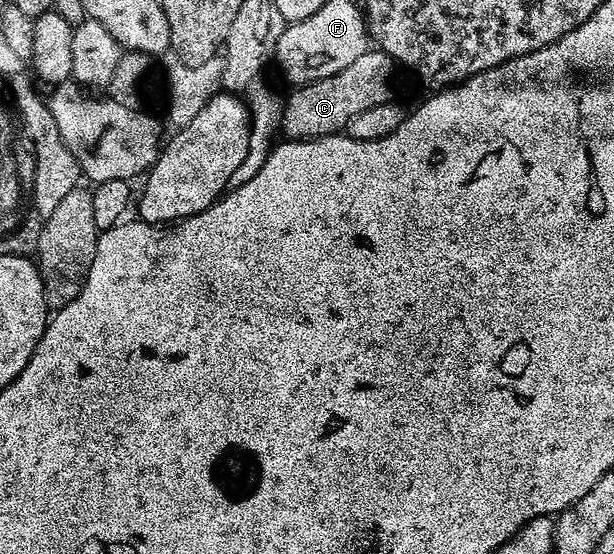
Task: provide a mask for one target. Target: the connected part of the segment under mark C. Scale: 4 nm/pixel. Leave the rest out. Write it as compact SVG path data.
M368 51L364 55L360 55L360 59L356 59L356 63L352 63L352 67L344 67L344 71L340 71L336 75L332 75L328 79L320 79L313 81L311 85L300 85L293 90L294 94L289 94L284 110L281 132L287 138L296 141L310 141L313 137L333 137L341 134L343 130L349 126L351 121L357 119L362 112L368 111L380 104L388 104L397 102L398 84L401 83L400 66L394 58L381 51Z

